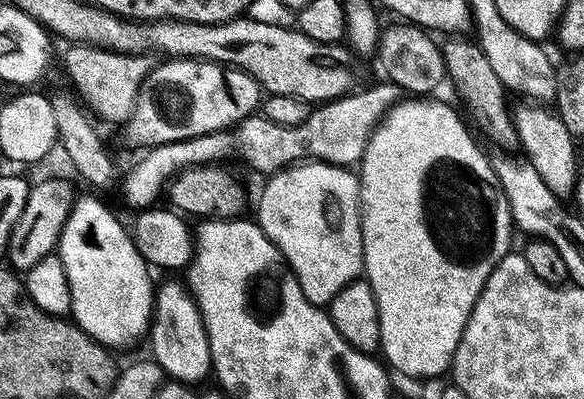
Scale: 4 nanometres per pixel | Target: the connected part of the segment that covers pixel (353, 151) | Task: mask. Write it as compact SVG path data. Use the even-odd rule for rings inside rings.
M372 86L369 90L353 92L348 97L321 105L313 109L312 115L305 122L297 126L283 126L282 123L271 122L263 116L246 118L238 127L240 146L244 149L249 164L263 176L274 175L290 166L299 166L301 162L359 167L368 155L372 137L390 113L389 87L384 86Z

